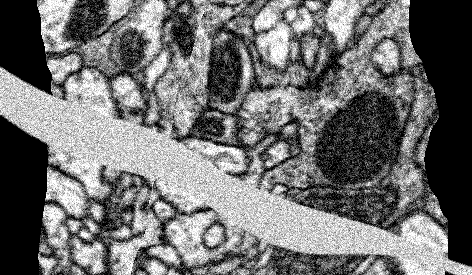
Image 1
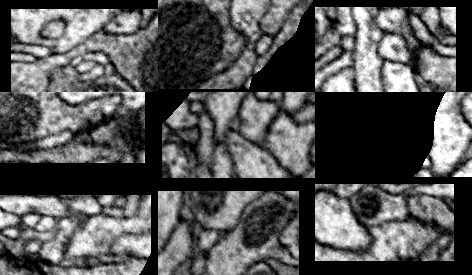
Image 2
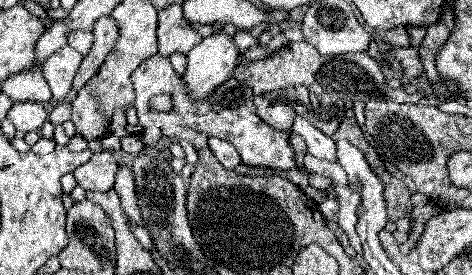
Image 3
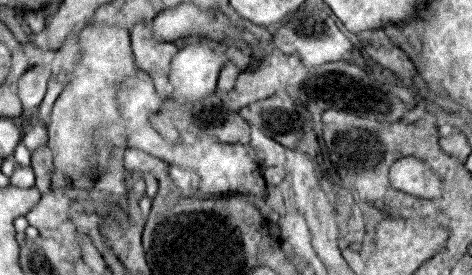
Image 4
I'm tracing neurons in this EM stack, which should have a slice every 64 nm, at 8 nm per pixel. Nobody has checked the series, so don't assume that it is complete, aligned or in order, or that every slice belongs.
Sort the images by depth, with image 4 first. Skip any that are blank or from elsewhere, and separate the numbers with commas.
4, 3, 2, 1

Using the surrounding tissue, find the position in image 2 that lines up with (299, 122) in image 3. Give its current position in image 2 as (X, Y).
(411, 192)

